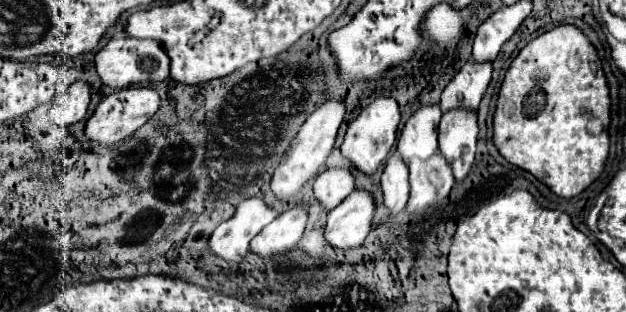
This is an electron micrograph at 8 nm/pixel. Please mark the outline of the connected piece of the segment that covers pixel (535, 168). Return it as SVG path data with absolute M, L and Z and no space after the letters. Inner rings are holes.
M560 24L544 34L540 34L538 38L534 38L532 42L528 42L520 52L518 56L512 60L506 76L504 76L504 82L502 82L502 88L500 88L500 94L498 94L498 104L496 104L496 114L494 114L494 142L500 150L500 154L516 164L518 168L522 170L528 170L532 172L538 180L542 180L554 194L562 196L562 198L572 198L572 196L578 196L582 190L586 190L604 170L604 164L606 164L606 158L608 158L608 152L610 152L610 86L606 82L606 76L604 76L604 70L602 70L602 64L598 62L598 50L594 48L594 44L590 42L590 38L574 24ZM598 120L602 124L602 130L600 132L590 132L592 130L592 122Z

